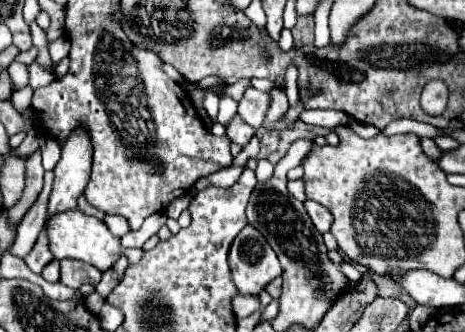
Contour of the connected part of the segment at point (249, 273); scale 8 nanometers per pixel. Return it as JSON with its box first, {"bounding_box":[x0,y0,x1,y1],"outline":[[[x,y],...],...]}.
{"bounding_box":[229,226,281,294],"outline":[[[245,226],[229,248],[231,278],[241,294],[259,294],[273,278],[281,276],[279,260],[263,234]]]}

